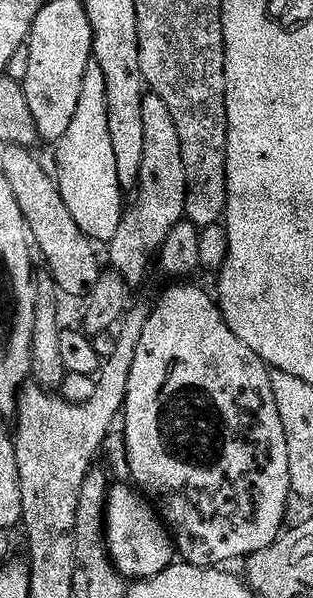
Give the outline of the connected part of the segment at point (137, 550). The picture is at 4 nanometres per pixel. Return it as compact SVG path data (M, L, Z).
M113 484L109 487L109 501L105 504L105 543L109 546L109 555L113 557L113 566L122 578L148 580L174 565L175 543L150 499L129 486Z

